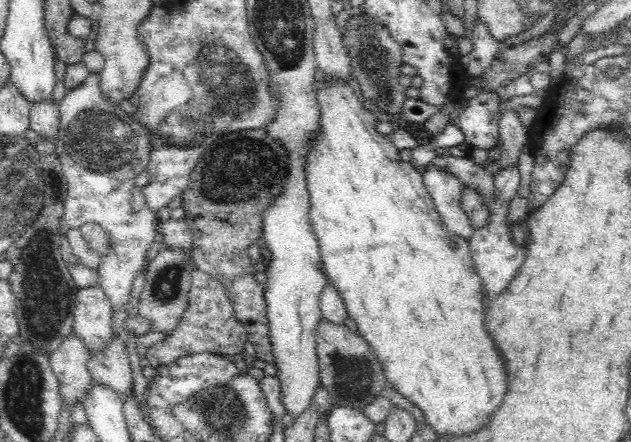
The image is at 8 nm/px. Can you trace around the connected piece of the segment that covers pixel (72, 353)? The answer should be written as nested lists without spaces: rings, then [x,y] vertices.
[[[75,332],[67,335],[51,354],[51,368],[61,384],[62,405],[72,406],[77,401],[83,401],[91,389],[92,376],[86,367],[88,355],[85,342],[75,336]]]

